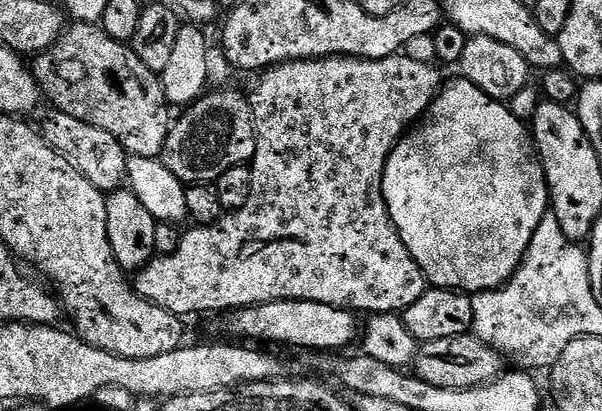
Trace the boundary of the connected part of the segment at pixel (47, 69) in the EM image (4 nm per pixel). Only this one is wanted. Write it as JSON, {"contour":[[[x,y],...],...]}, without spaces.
{"contour":[[[74,23],[72,27],[66,31],[65,35],[53,45],[47,52],[42,52],[36,57],[35,71],[37,74],[37,83],[42,93],[53,99],[53,108],[58,112],[66,112],[71,114],[71,118],[79,118],[83,122],[87,122],[91,126],[99,126],[99,130],[107,130],[107,134],[111,134],[125,147],[126,153],[135,156],[151,156],[154,158],[160,157],[165,151],[165,143],[169,137],[169,129],[171,127],[171,111],[170,105],[165,98],[164,86],[162,84],[162,77],[156,72],[148,69],[147,66],[138,58],[132,47],[128,43],[121,43],[111,38],[105,33],[101,26],[96,23]]]}

